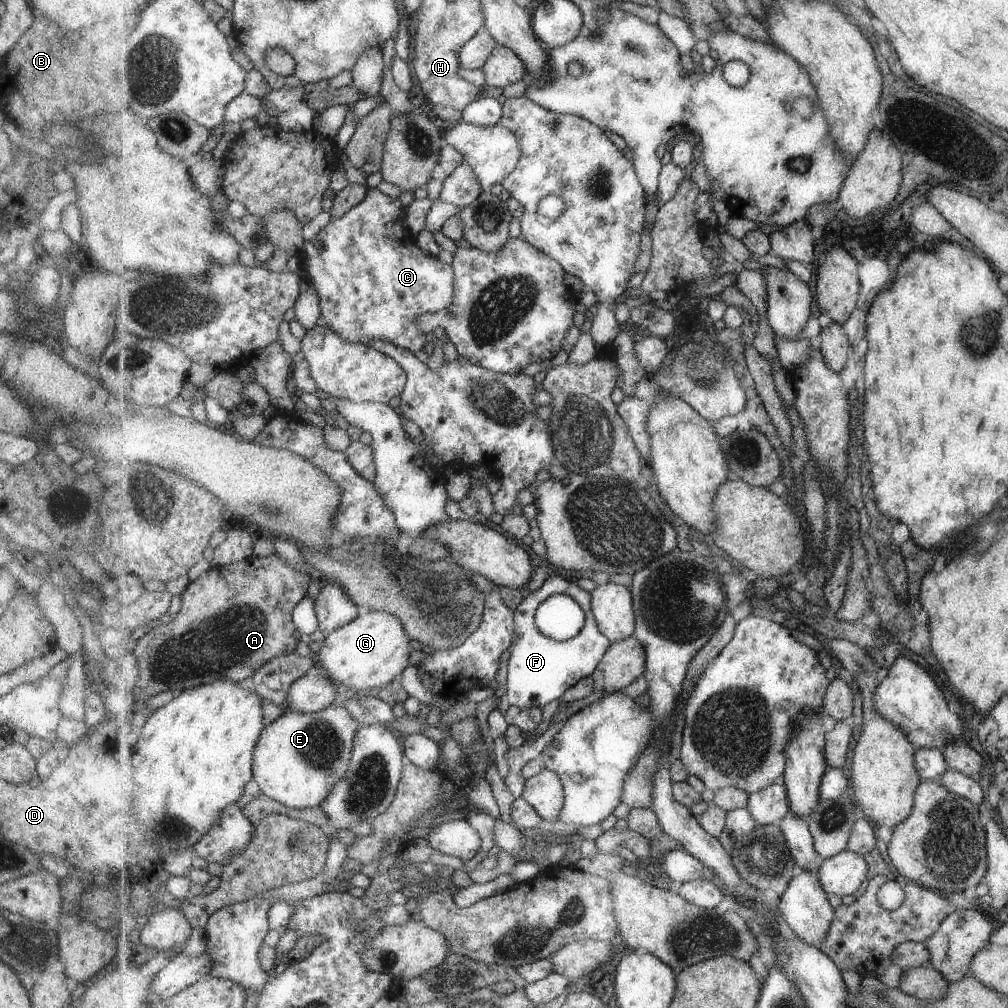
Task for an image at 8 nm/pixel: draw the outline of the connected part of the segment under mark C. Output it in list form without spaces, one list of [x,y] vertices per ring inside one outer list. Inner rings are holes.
[[[371,187],[368,190],[367,199],[362,204],[359,204],[356,208],[353,208],[348,214],[345,214],[345,216],[343,216],[341,219],[331,217],[329,224],[327,224],[327,226],[325,226],[324,228],[322,228],[319,231],[316,238],[314,240],[307,241],[306,244],[304,245],[304,248],[303,248],[303,251],[301,254],[303,255],[302,260],[303,260],[303,263],[306,265],[306,271],[308,272],[308,274],[305,275],[305,279],[307,281],[311,281],[312,283],[314,283],[316,285],[316,289],[319,292],[320,300],[321,300],[320,306],[322,309],[322,320],[325,321],[324,323],[327,325],[327,327],[331,331],[334,331],[335,333],[337,333],[338,336],[341,337],[342,340],[345,340],[346,342],[364,343],[364,342],[366,342],[367,339],[382,339],[383,341],[388,341],[389,343],[392,343],[393,345],[399,346],[400,348],[409,350],[410,352],[413,352],[413,353],[414,352],[421,352],[421,350],[423,351],[425,346],[427,346],[427,344],[429,342],[427,342],[426,333],[415,323],[415,318],[418,318],[421,315],[426,314],[426,313],[440,312],[441,310],[450,308],[451,304],[454,303],[456,291],[455,291],[455,286],[454,286],[455,272],[454,272],[453,266],[449,265],[449,264],[445,264],[445,262],[442,262],[437,257],[427,255],[417,245],[416,236],[413,235],[411,230],[409,230],[409,228],[407,228],[407,226],[405,226],[405,224],[404,224],[404,214],[405,214],[405,207],[403,207],[403,204],[401,204],[401,202],[399,202],[398,199],[393,199],[393,198],[390,198],[389,196],[386,196],[383,192],[380,192],[377,187]]]

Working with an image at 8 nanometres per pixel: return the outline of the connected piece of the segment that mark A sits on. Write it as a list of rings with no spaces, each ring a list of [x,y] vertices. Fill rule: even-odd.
[[[277,554],[251,558],[227,566],[212,567],[190,582],[182,594],[181,612],[169,624],[160,626],[137,641],[133,650],[138,658],[140,677],[135,688],[141,703],[161,692],[194,689],[215,681],[243,682],[278,656],[297,650],[302,632],[295,626],[295,607],[308,595],[310,582],[316,575],[303,574],[285,564]]]

